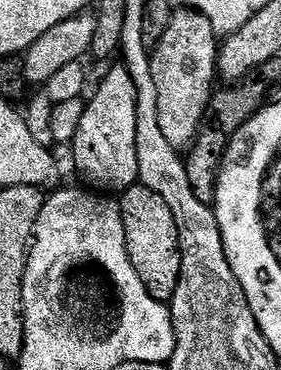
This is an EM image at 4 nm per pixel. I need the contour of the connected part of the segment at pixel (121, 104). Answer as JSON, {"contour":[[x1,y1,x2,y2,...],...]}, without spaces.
{"contour":[[117,63,111,68,98,85,92,99,86,102,83,118,79,121,78,132,75,133,69,149,73,151,73,165,82,183,90,190,108,195,124,194,127,188,138,184,139,161,136,152,136,126,138,124,138,94,131,75,124,64]]}

